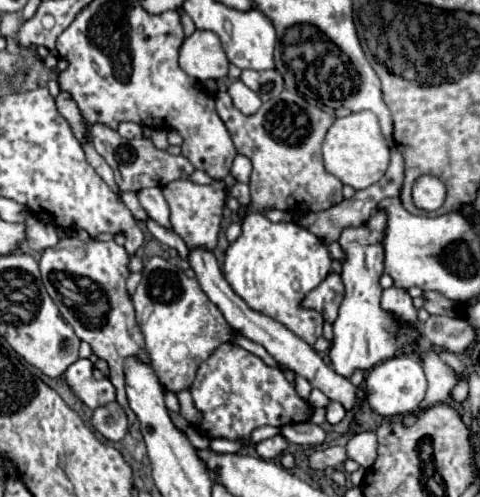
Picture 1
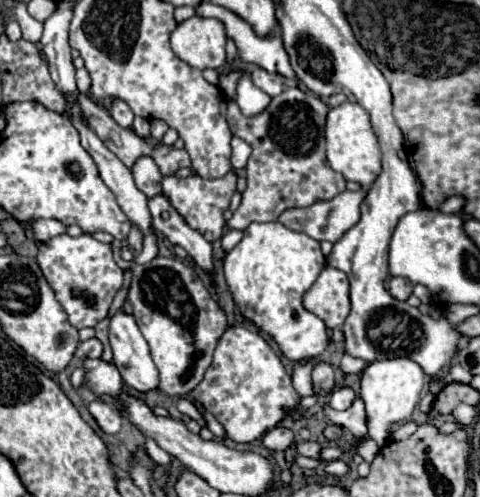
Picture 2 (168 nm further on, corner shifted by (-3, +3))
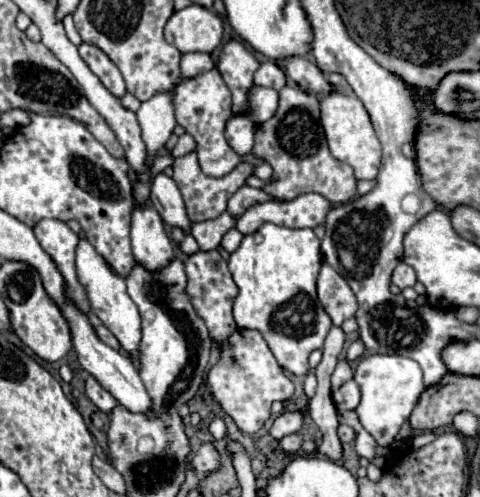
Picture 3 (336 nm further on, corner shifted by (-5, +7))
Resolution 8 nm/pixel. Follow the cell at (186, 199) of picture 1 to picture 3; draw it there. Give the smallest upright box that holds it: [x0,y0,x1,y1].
[174,152,252,222]

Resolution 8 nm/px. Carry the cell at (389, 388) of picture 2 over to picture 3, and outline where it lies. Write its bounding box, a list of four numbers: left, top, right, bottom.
[354,354,424,448]

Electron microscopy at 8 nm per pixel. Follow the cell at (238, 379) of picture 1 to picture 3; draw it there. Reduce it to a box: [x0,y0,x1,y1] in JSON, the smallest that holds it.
[206,328,294,434]

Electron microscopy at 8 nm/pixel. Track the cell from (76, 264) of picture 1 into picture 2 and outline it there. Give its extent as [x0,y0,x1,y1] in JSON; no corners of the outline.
[36,234,124,326]

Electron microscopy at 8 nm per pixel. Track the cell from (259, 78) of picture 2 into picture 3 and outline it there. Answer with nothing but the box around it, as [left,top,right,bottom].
[254,60,286,90]

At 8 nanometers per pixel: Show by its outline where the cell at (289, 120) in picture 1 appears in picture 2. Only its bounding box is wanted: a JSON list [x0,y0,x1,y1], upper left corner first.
[226,86,346,230]

